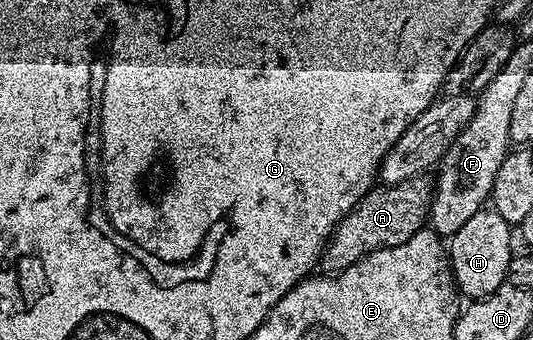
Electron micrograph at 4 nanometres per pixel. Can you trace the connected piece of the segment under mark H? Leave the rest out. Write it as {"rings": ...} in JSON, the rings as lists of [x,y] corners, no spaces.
{"rings":[[[483,208],[459,228],[447,242],[449,265],[453,267],[453,279],[457,282],[457,289],[466,299],[476,300],[485,298],[489,294],[506,285],[507,264],[511,264],[515,247],[511,223],[503,220],[492,208]]]}

